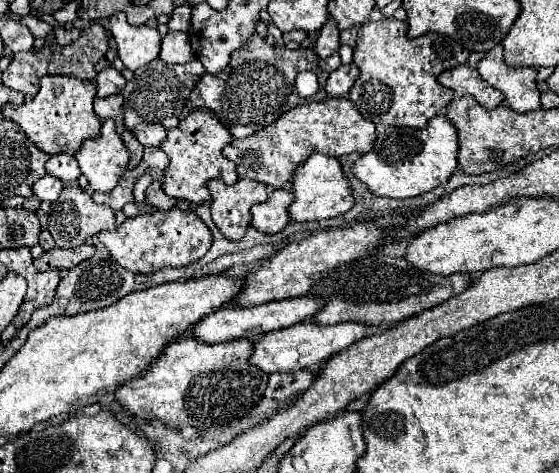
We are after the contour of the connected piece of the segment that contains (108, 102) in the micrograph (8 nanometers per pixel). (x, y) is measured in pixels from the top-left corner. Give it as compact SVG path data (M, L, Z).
M110 95L110 97L104 97L104 99L94 99L94 111L102 121L104 119L114 119L118 133L124 131L124 125L122 125L124 97L122 95Z

